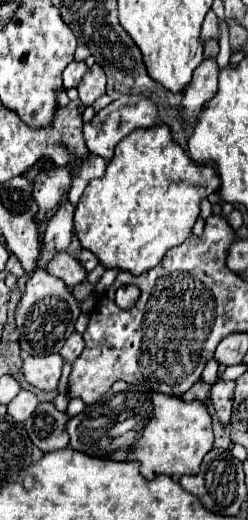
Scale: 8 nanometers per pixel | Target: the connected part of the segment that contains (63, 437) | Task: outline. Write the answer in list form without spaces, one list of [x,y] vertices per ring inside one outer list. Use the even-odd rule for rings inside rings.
[[[42,402],[32,418],[26,420],[26,432],[42,452],[54,452],[68,446],[66,422],[68,416],[64,412],[58,412],[52,402]]]

